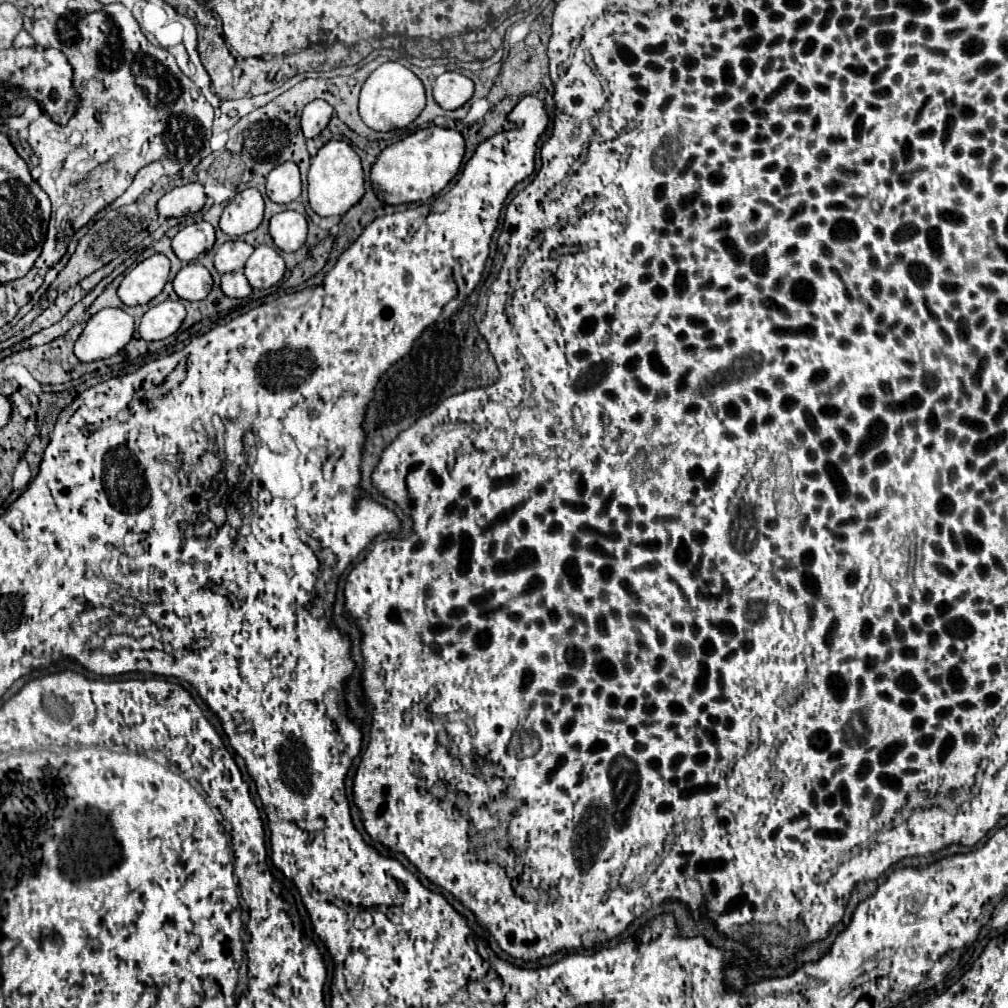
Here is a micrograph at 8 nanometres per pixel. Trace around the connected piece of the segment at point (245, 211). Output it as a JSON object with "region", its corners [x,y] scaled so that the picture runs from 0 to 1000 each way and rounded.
{"region":[[[245,187],[237,190],[221,208],[217,224],[219,228],[229,234],[237,236],[259,222],[259,212],[263,208],[261,196],[253,187]]]}

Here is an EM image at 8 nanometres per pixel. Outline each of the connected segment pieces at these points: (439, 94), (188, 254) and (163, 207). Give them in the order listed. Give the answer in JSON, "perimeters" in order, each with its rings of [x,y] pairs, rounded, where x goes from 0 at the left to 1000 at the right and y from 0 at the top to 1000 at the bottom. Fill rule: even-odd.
{"perimeters":[[[[439,71],[430,83],[430,97],[439,109],[451,109],[469,95],[469,81],[457,71]]],[[[207,220],[199,222],[188,222],[184,226],[180,226],[174,236],[170,238],[172,250],[178,258],[182,260],[189,260],[197,254],[201,254],[203,250],[207,250],[213,242],[213,228]]],[[[189,181],[184,185],[176,185],[164,190],[156,200],[156,210],[162,216],[170,214],[186,214],[193,212],[203,202],[203,190],[197,181]]]]}

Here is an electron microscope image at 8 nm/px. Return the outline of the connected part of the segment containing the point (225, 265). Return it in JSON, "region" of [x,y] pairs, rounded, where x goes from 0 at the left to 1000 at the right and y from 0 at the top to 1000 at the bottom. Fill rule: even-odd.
{"region":[[[231,238],[217,244],[213,250],[213,266],[217,272],[241,268],[245,256],[251,252],[251,244],[243,238]]]}

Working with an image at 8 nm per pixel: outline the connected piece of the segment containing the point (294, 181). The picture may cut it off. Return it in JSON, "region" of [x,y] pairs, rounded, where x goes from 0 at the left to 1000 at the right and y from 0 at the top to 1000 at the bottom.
{"region":[[[291,161],[277,163],[265,173],[265,194],[275,202],[287,202],[299,192],[297,167]]]}

